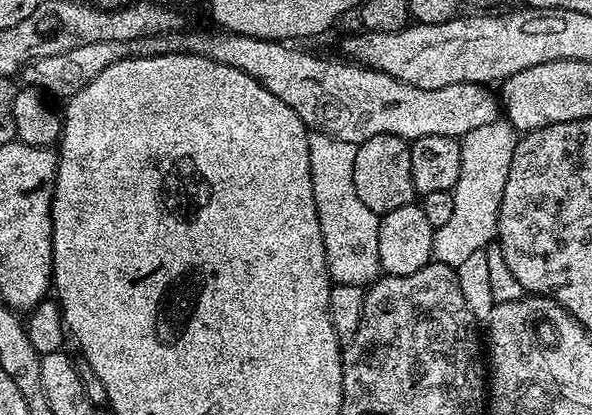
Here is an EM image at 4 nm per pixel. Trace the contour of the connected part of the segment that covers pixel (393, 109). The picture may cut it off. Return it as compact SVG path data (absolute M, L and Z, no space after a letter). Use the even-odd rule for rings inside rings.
M181 28L172 30L169 34L158 36L142 36L138 40L119 42L118 40L102 40L102 44L82 44L82 48L70 48L70 52L58 52L58 56L42 56L29 61L22 71L29 87L43 90L49 96L57 94L61 100L67 100L76 94L102 68L110 68L123 58L149 58L155 54L201 54L210 60L220 64L226 64L230 68L238 68L238 72L246 72L246 76L254 76L262 88L274 92L282 104L290 104L294 112L303 120L304 125L318 134L329 134L338 140L355 142L357 144L370 140L370 136L379 134L393 134L399 138L415 140L422 136L446 136L447 138L461 139L466 132L480 127L482 124L490 124L501 117L502 110L498 105L498 98L492 94L487 85L479 82L463 82L462 84L450 84L446 88L414 88L414 84L406 84L400 78L389 74L383 74L381 70L371 69L363 64L349 64L347 61L335 62L332 58L315 58L304 50L291 50L291 45L282 42L271 42L265 38L254 36L242 36L241 34L229 34L223 28L211 28L212 30L192 30Z

